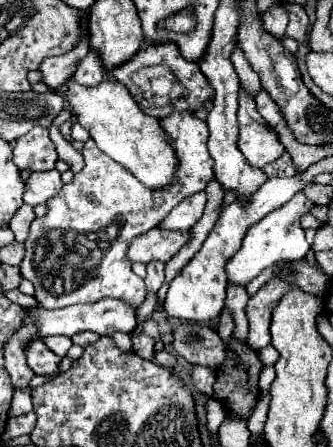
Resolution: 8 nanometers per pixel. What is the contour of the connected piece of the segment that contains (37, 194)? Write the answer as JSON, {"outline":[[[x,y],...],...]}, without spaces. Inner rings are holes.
{"outline":[[[56,169],[52,171],[40,171],[32,173],[30,179],[26,181],[26,191],[24,191],[24,203],[28,205],[38,205],[46,203],[50,197],[54,197],[62,189],[62,179]]]}

